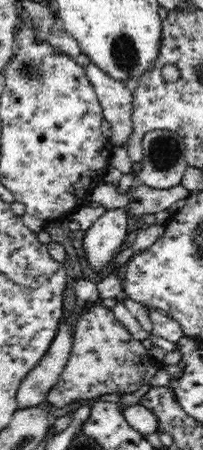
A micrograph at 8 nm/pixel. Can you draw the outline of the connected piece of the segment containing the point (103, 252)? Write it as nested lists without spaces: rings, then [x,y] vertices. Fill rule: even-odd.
[[[125,208],[107,210],[85,230],[80,252],[85,255],[88,267],[95,275],[99,276],[115,259],[128,231]]]

